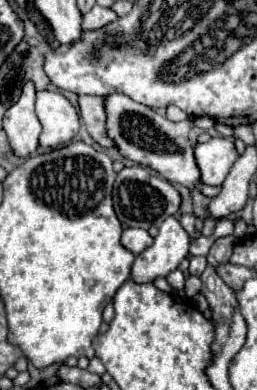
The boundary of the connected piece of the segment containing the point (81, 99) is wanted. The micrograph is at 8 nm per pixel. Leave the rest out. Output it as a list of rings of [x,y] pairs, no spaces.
[[[78,95],[78,107],[80,107],[80,117],[92,139],[104,147],[114,147],[112,139],[104,133],[104,99]]]

